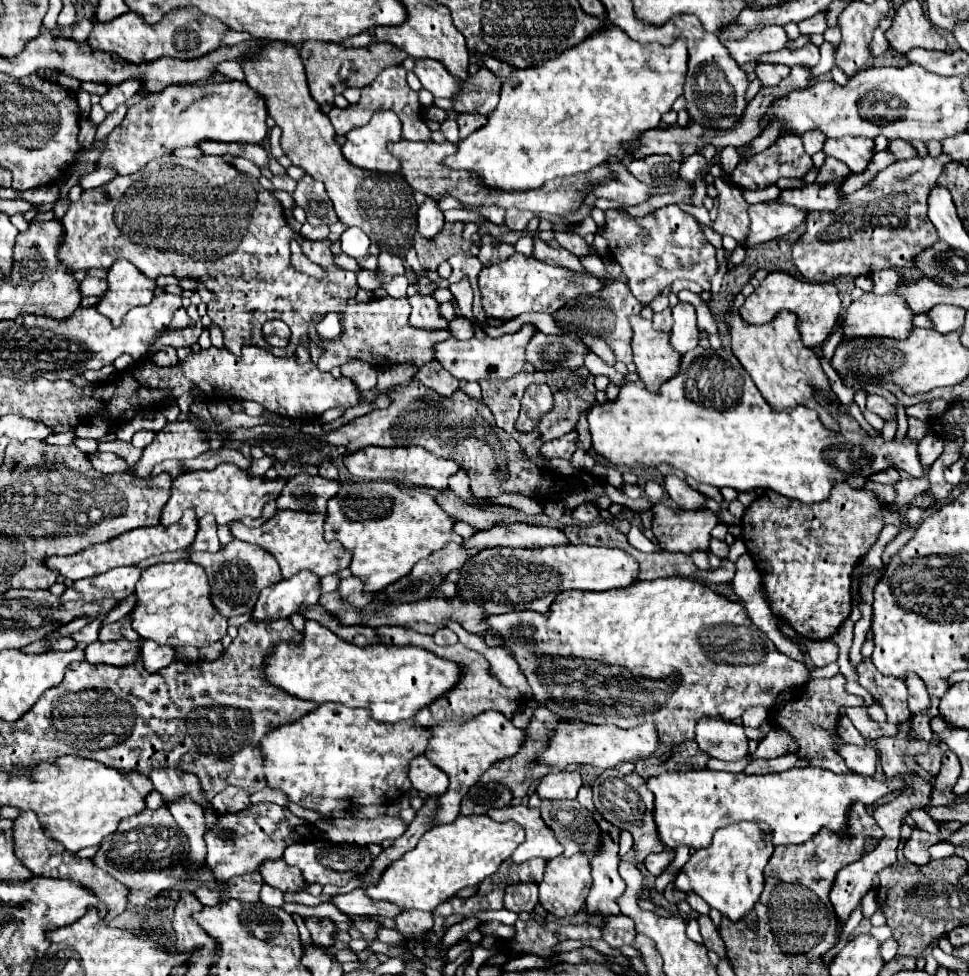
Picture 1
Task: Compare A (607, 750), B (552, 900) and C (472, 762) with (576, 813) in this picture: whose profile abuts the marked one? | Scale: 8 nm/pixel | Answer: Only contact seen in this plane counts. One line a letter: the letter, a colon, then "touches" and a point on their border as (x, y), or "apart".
A: apart
B: touches (574, 855)
C: apart

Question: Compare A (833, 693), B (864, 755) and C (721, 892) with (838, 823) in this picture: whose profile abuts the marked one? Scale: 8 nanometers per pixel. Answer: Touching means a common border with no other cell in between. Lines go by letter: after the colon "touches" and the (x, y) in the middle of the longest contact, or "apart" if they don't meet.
A: touches (830, 770)
B: touches (864, 775)
C: touches (728, 825)

